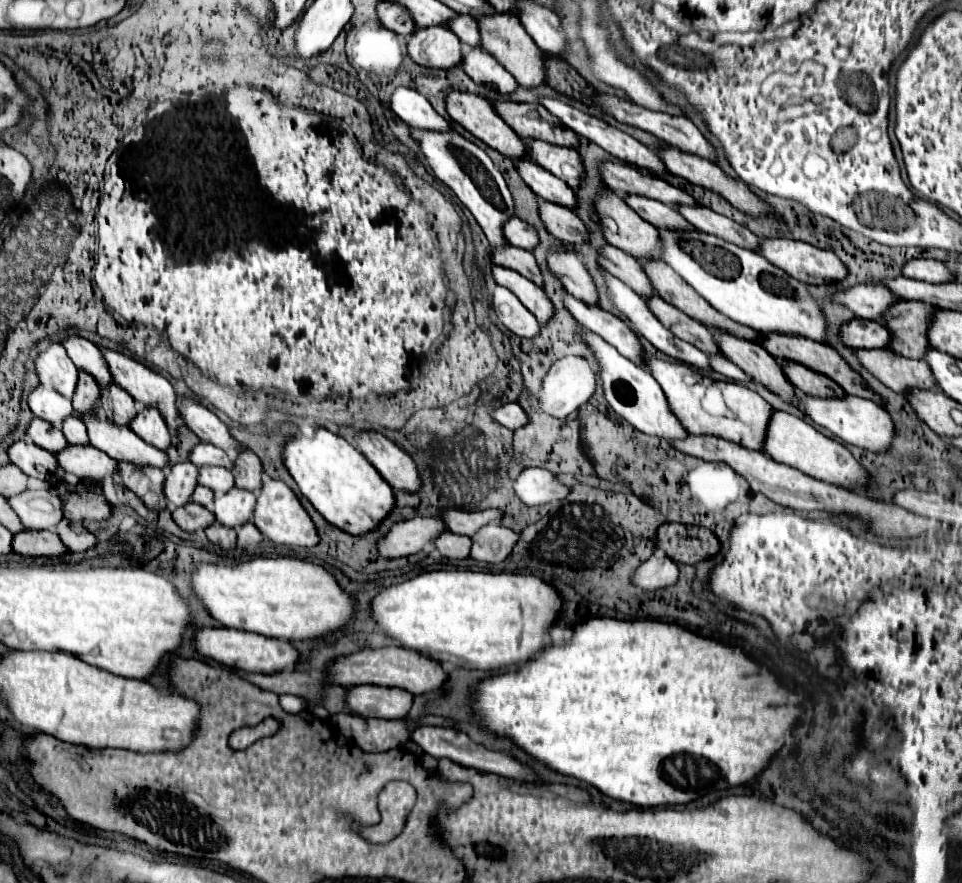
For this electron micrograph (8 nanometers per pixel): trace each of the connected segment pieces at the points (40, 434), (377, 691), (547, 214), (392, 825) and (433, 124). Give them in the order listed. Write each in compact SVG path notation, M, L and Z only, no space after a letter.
M33 417L33 421L27 427L27 435L35 445L53 453L59 451L59 447L67 447L67 439L63 439L61 429L55 429L51 423L39 417Z
M355 685L347 689L345 703L351 713L361 717L403 719L413 705L413 695L403 689L389 689L379 685Z
M539 201L539 217L543 227L559 241L565 243L581 243L585 239L585 225L583 221L567 207L549 203L549 201Z
M387 783L377 799L381 821L377 825L363 825L359 835L369 843L387 843L403 829L405 817L415 803L415 791L409 783Z
M395 87L389 105L391 111L409 127L423 127L423 129L437 129L437 131L451 127L451 123L445 121L441 115L437 115L431 103L413 89Z

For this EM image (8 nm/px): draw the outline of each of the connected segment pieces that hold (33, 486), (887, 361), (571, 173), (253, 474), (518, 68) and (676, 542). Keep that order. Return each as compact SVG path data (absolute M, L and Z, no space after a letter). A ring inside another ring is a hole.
M29 477L27 489L21 495L7 497L7 503L17 513L27 529L53 529L63 519L59 499L49 491L49 485Z
M855 349L855 357L871 375L897 393L905 393L909 387L933 389L931 371L923 361L903 359L887 349Z
M527 139L527 157L565 181L569 187L577 187L579 177L583 175L583 165L575 149L553 145L539 139Z
M241 449L233 461L231 473L235 477L235 487L247 489L247 491L259 491L261 461L253 451Z
M493 11L493 15L487 13L477 19L477 25L481 31L481 47L495 55L495 59L499 59L499 63L517 79L519 85L537 87L543 83L543 63L539 63L539 47L535 47L535 41L527 35L517 15L513 15L511 11Z
M665 523L655 533L655 549L661 549L675 563L695 565L719 551L719 541L705 527Z

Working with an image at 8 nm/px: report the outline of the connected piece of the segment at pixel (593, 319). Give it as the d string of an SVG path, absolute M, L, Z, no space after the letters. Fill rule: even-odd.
M565 293L563 303L567 311L573 315L573 319L577 319L583 327L607 339L607 343L611 343L619 353L627 355L627 359L631 359L633 363L639 363L639 355L643 355L643 347L637 335L619 317L603 311L597 305L587 305L575 299L571 293Z

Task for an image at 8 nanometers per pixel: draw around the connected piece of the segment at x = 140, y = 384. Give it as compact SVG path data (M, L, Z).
M97 345L97 349L101 351L101 355L103 355L103 359L105 359L105 365L107 365L107 369L111 371L113 381L115 381L119 387L123 387L123 389L125 389L135 401L139 401L141 405L157 405L157 407L161 409L161 415L165 417L169 429L177 429L177 427L179 427L179 421L177 421L179 415L177 415L177 411L175 411L175 389L173 389L173 385L171 385L163 375L151 371L149 367L145 367L145 365L139 363L137 359L133 359L133 357L129 357L129 355L123 355L123 353L119 353L119 351L113 351L113 349L101 347L101 345Z

